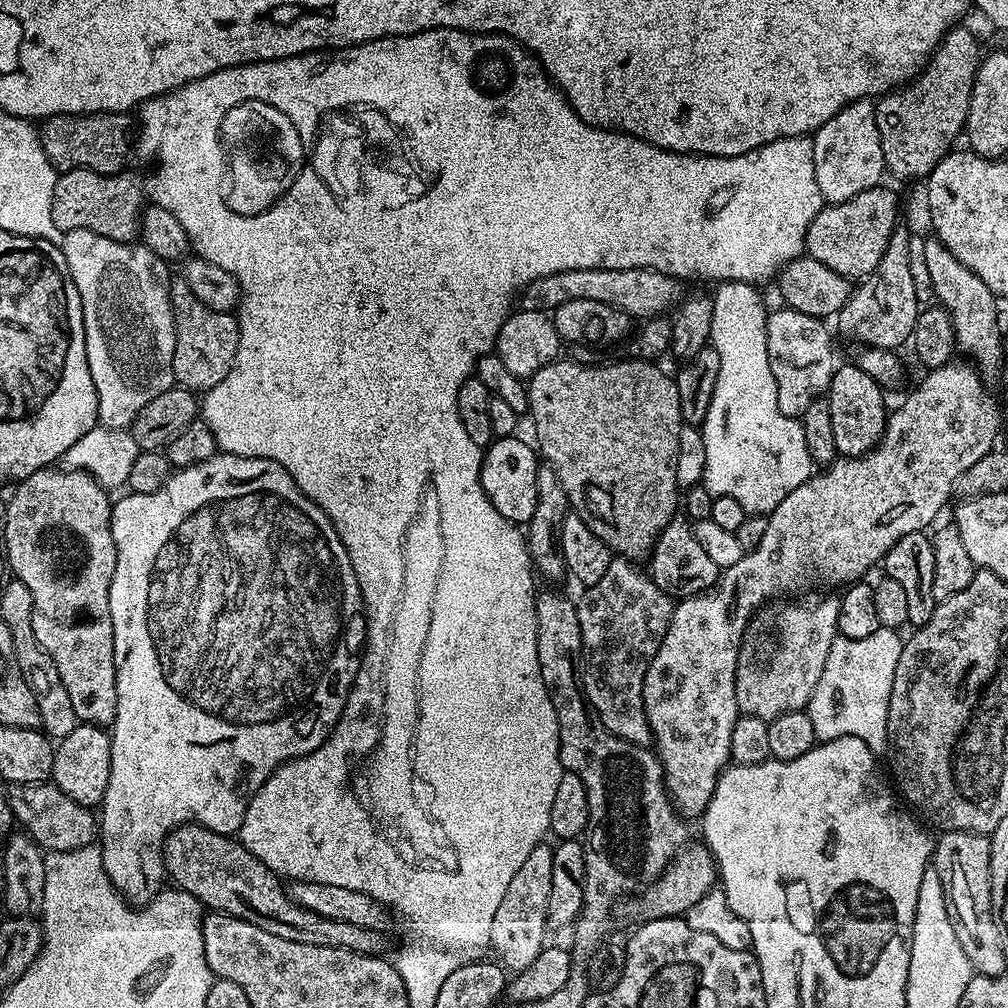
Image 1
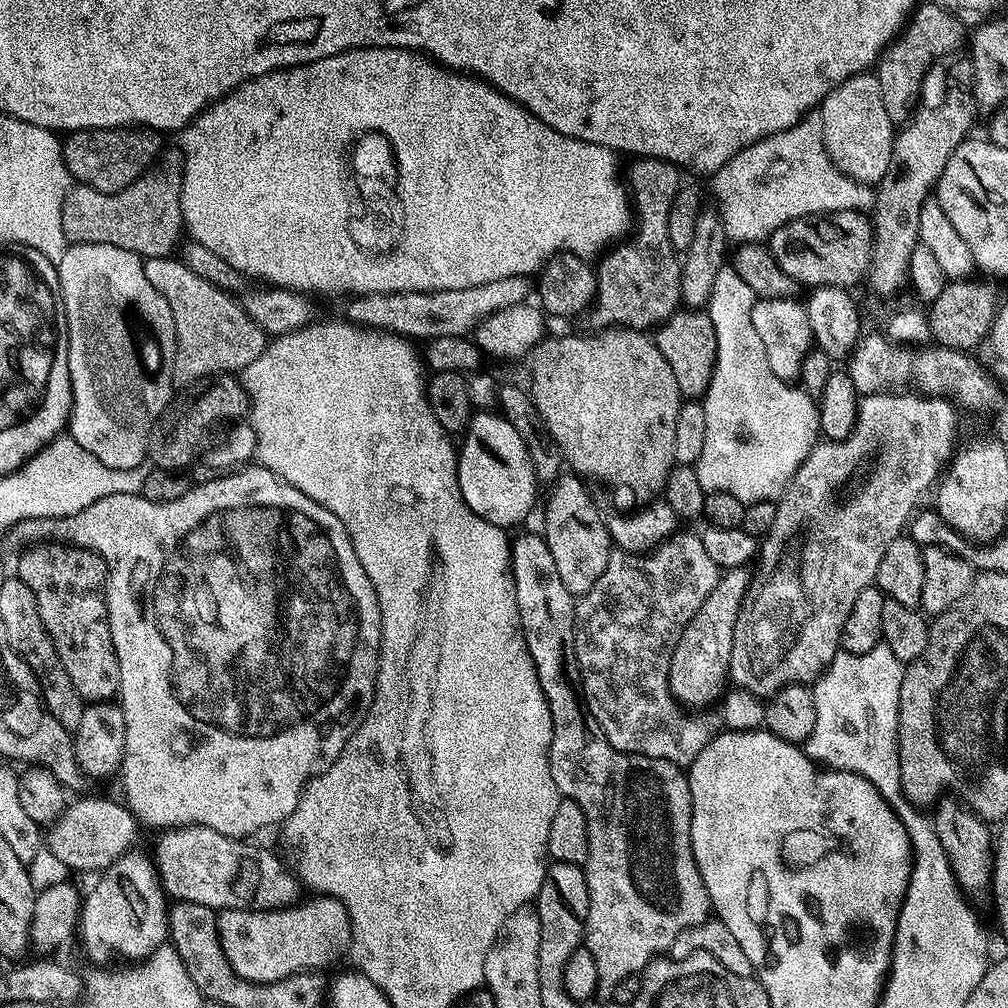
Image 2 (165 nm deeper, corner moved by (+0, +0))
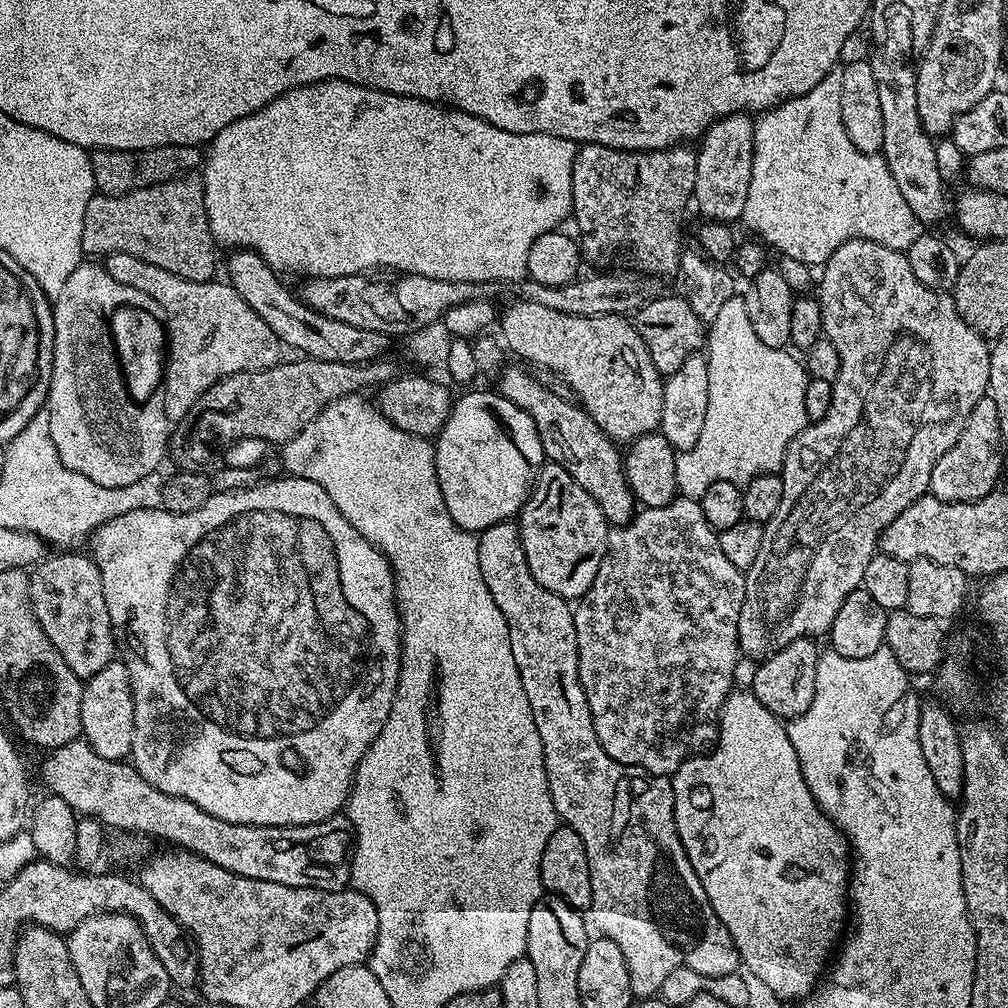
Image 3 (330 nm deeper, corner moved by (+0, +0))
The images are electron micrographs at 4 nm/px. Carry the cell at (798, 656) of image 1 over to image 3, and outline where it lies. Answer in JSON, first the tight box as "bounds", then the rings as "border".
{"bounds":[738,240,990,662],"border":[[[844,240],[842,246],[830,254],[828,263],[823,265],[818,276],[818,299],[822,310],[822,326],[824,336],[830,342],[834,342],[834,350],[838,350],[840,365],[838,374],[832,381],[832,397],[830,398],[830,410],[826,410],[826,418],[809,423],[802,431],[788,443],[788,449],[784,455],[782,475],[782,503],[778,505],[778,511],[774,518],[770,518],[764,525],[762,534],[762,550],[758,550],[758,558],[754,558],[754,566],[746,569],[744,585],[746,586],[746,598],[742,602],[742,614],[738,620],[738,642],[740,651],[745,657],[757,662],[772,656],[778,650],[782,650],[790,642],[801,638],[820,638],[820,635],[831,633],[834,617],[842,602],[846,602],[846,594],[850,594],[855,588],[864,583],[866,566],[870,566],[870,558],[878,555],[880,547],[880,535],[910,506],[910,502],[925,495],[930,486],[930,474],[934,474],[934,466],[954,442],[962,434],[966,422],[970,418],[970,410],[978,406],[983,396],[988,395],[988,383],[990,382],[990,344],[985,337],[978,335],[966,321],[958,314],[958,306],[954,298],[947,291],[931,289],[918,282],[910,268],[910,262],[904,252],[894,250],[890,246],[882,246],[873,240]]]}

